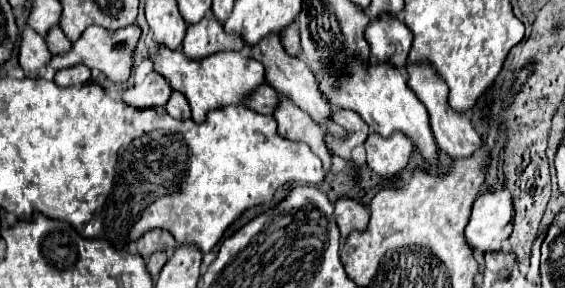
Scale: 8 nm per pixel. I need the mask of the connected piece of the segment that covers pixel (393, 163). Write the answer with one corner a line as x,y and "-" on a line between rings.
370,134
364,142
368,166
380,176
396,176
400,174
412,152
412,142
406,134
392,134
390,138
382,138
380,134

